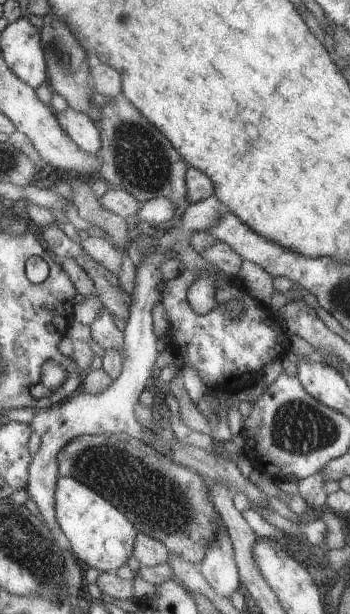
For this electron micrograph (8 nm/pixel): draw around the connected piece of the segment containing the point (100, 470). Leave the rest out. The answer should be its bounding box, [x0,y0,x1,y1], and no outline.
[57,434,220,567]

